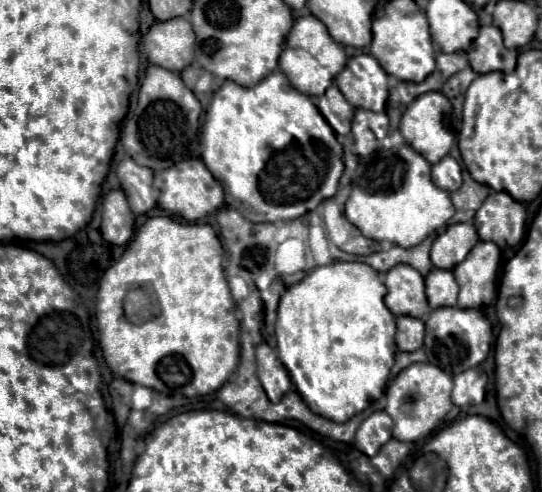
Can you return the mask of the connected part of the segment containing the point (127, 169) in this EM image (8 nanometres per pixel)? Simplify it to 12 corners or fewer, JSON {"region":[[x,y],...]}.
{"region":[[131,157],[119,163],[129,207],[143,215],[157,205],[153,171]]}

